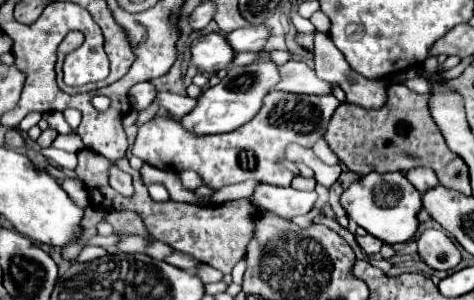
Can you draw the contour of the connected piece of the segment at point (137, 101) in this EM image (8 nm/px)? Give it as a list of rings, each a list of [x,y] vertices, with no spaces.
[[[147,81],[138,83],[129,90],[129,100],[133,110],[145,110],[155,96],[157,96],[155,86],[147,86]]]

